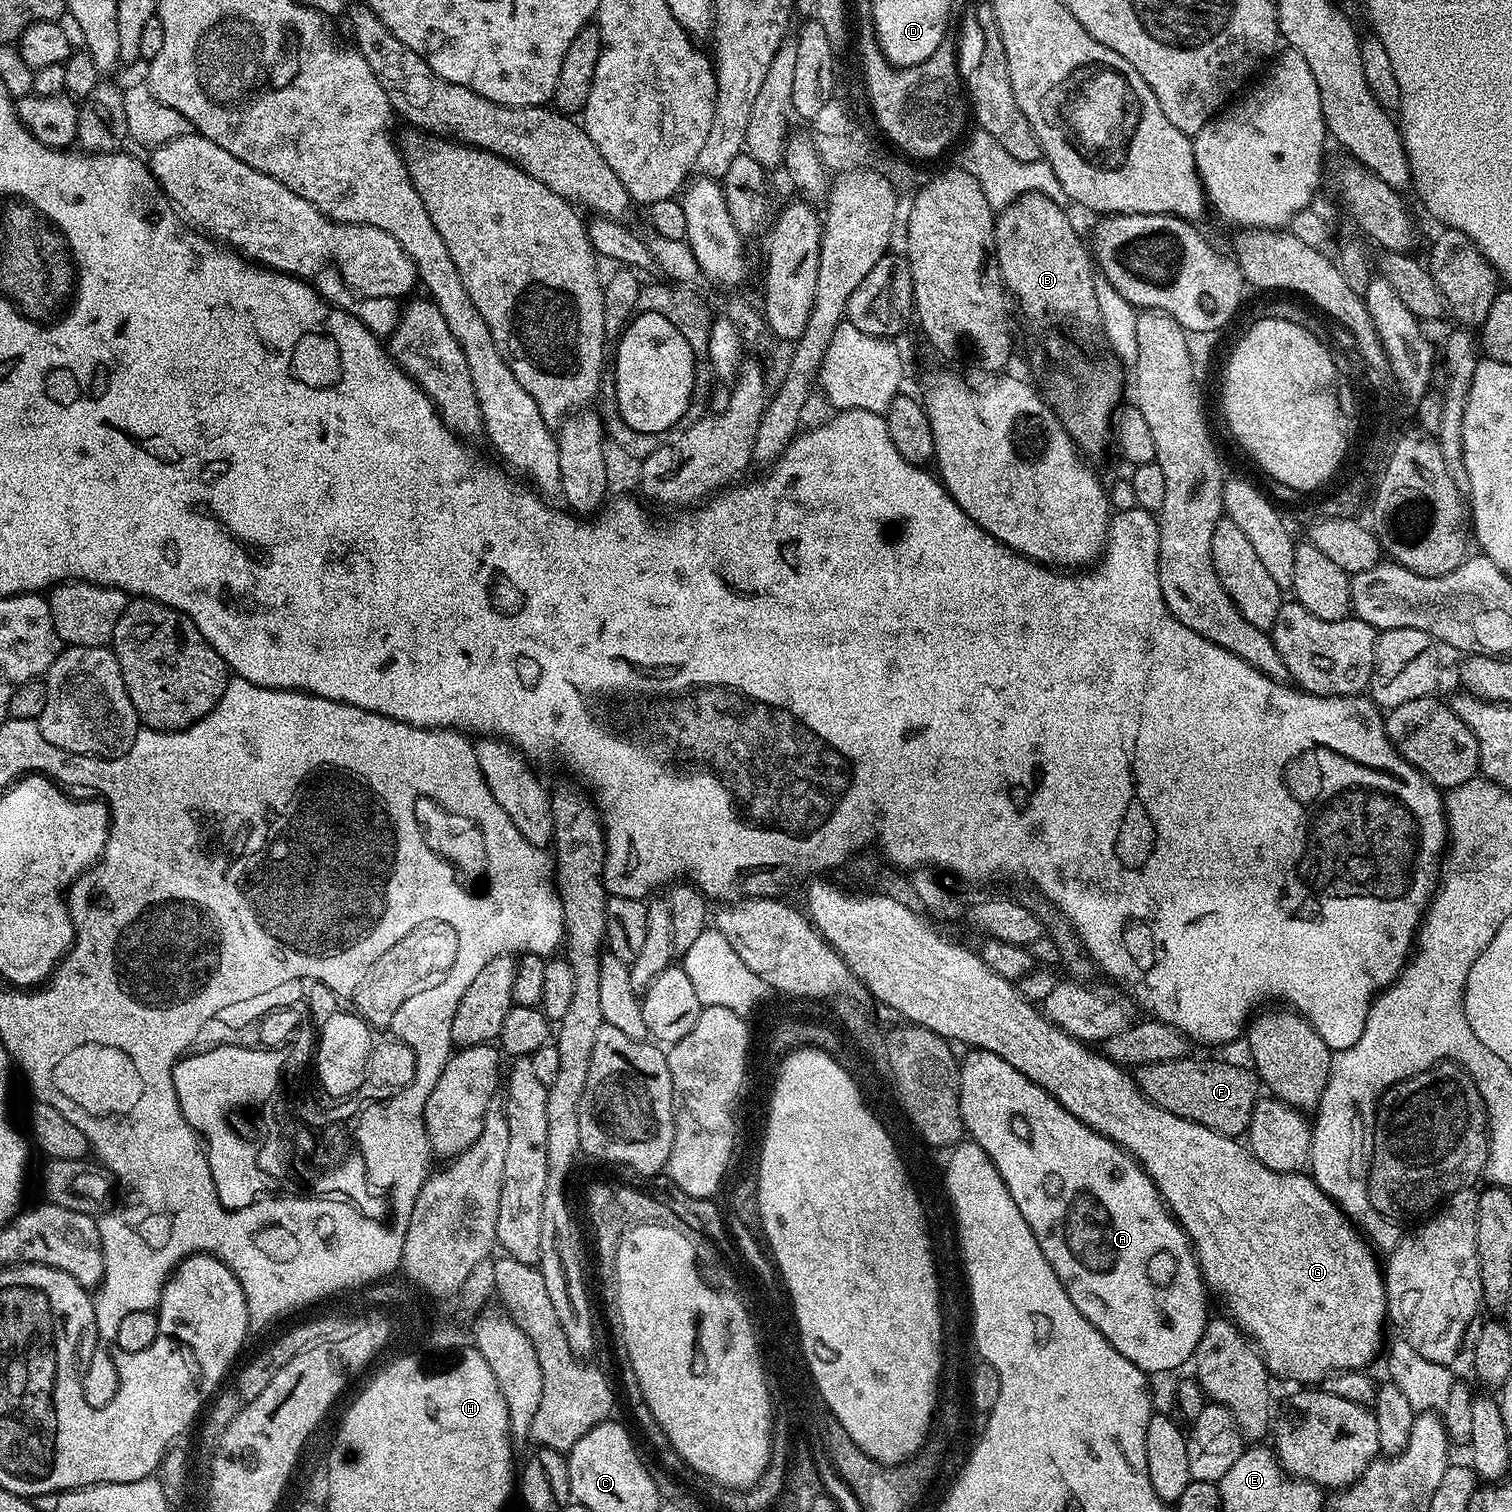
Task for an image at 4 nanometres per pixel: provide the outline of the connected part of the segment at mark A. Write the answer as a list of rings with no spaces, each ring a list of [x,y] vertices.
[[[972,1050],[969,1053],[965,1060],[963,1057],[959,1065],[960,1117],[964,1119],[965,1133],[974,1143],[982,1146],[982,1150],[986,1150],[986,1154],[994,1162],[1002,1182],[1006,1182],[1006,1190],[1010,1190],[1010,1198],[1014,1198],[1014,1206],[1022,1210],[1026,1226],[1030,1226],[1042,1254],[1046,1254],[1046,1262],[1050,1262],[1054,1274],[1058,1274],[1058,1282],[1062,1282],[1070,1302],[1078,1306],[1081,1314],[1100,1331],[1106,1342],[1110,1342],[1110,1346],[1114,1346],[1114,1350],[1118,1350],[1118,1354],[1122,1354],[1122,1358],[1130,1358],[1130,1362],[1134,1362],[1134,1366],[1138,1366],[1144,1373],[1172,1372],[1175,1368],[1182,1367],[1187,1360],[1189,1363],[1195,1357],[1196,1347],[1210,1319],[1208,1313],[1210,1293],[1205,1285],[1204,1275],[1200,1272],[1196,1253],[1192,1251],[1192,1241],[1188,1239],[1184,1227],[1177,1222],[1168,1205],[1164,1203],[1164,1197],[1156,1189],[1156,1183],[1148,1177],[1139,1160],[1135,1160],[1130,1153],[1125,1152],[1110,1138],[1086,1126],[1086,1122],[1074,1118],[1074,1114],[1070,1114],[1070,1110],[1062,1106],[1062,1102],[1055,1100],[1042,1086],[1030,1082],[1026,1074],[1014,1070],[1010,1062],[998,1058],[998,1054],[994,1052]]]

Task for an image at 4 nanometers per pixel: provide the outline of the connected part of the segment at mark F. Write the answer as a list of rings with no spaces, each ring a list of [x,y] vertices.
[[[1171,1060],[1137,1067],[1136,1085],[1144,1097],[1162,1110],[1198,1122],[1223,1136],[1240,1138],[1247,1133],[1258,1099],[1258,1077],[1251,1067],[1239,1068],[1224,1060]]]

